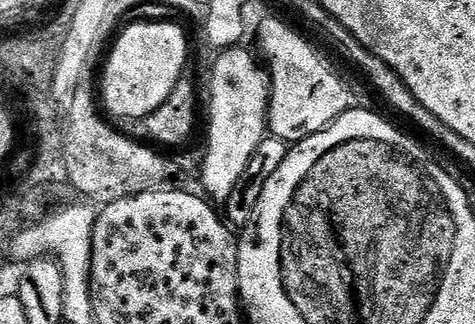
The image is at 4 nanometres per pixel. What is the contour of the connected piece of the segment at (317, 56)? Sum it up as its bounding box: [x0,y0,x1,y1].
[259,20,348,141]

